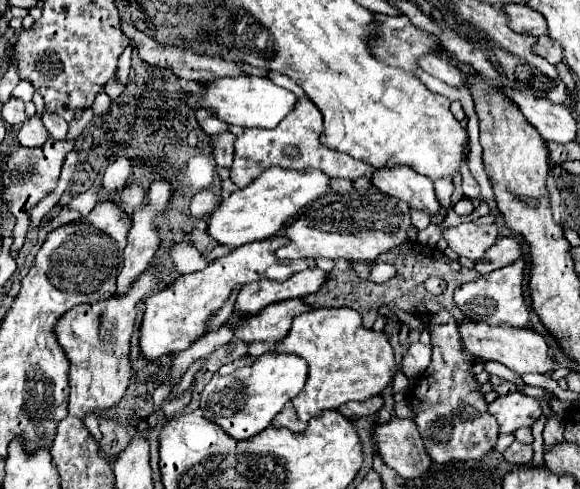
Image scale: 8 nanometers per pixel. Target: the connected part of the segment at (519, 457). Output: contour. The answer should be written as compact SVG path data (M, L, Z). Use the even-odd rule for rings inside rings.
M515 440L515 442L503 452L503 456L505 456L507 462L527 466L527 464L531 464L531 460L533 460L533 446L529 446L529 444L521 444L521 442Z

